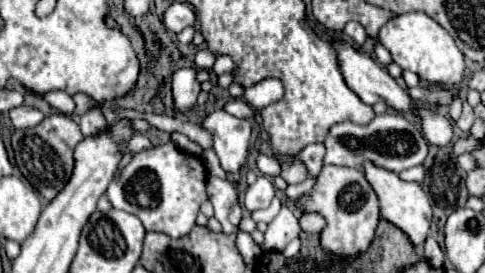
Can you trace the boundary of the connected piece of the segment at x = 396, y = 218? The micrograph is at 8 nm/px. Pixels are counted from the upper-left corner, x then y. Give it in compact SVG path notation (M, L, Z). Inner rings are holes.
M366 160L362 164L364 176L370 182L370 186L374 188L374 192L378 194L380 200L380 216L392 224L396 224L400 230L404 230L408 234L408 238L412 240L412 244L416 246L418 254L422 256L422 244L430 232L430 220L432 220L432 208L430 208L430 200L426 196L426 192L422 190L422 184L418 182L406 182L402 180L396 172L386 170L370 160Z

